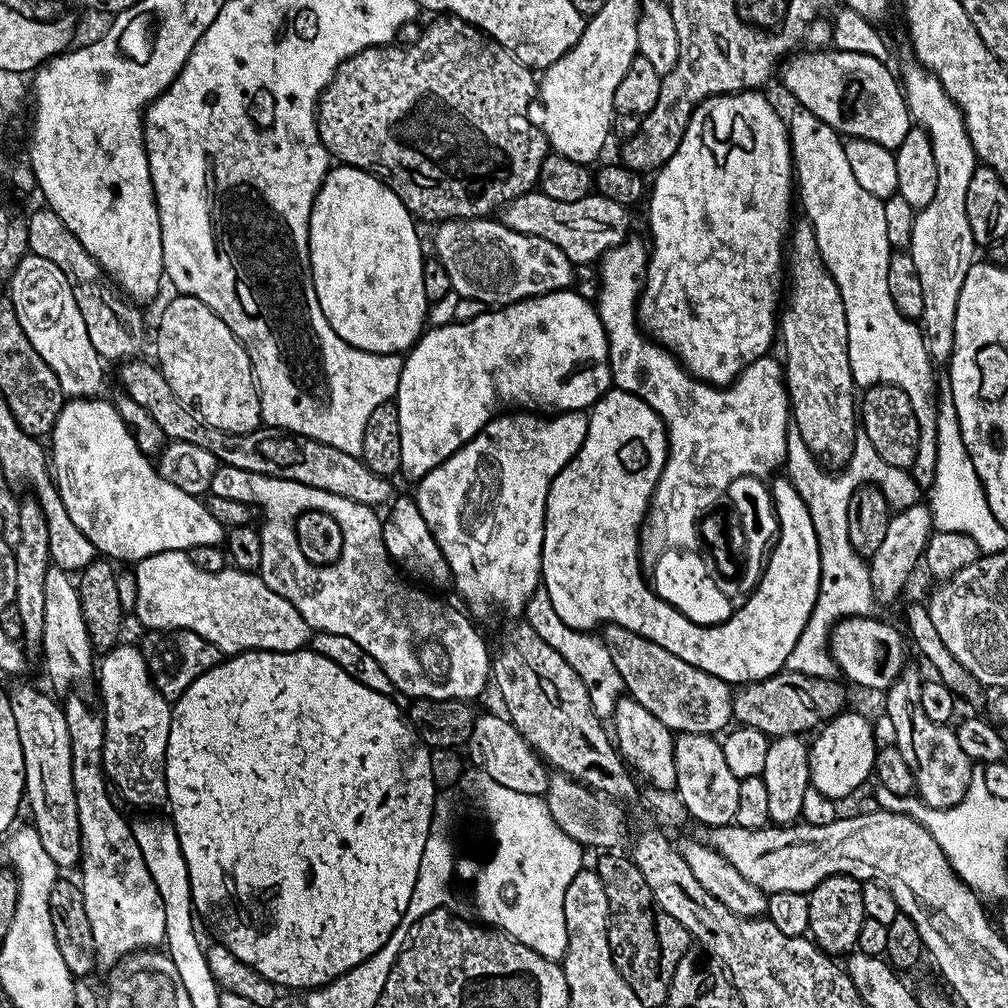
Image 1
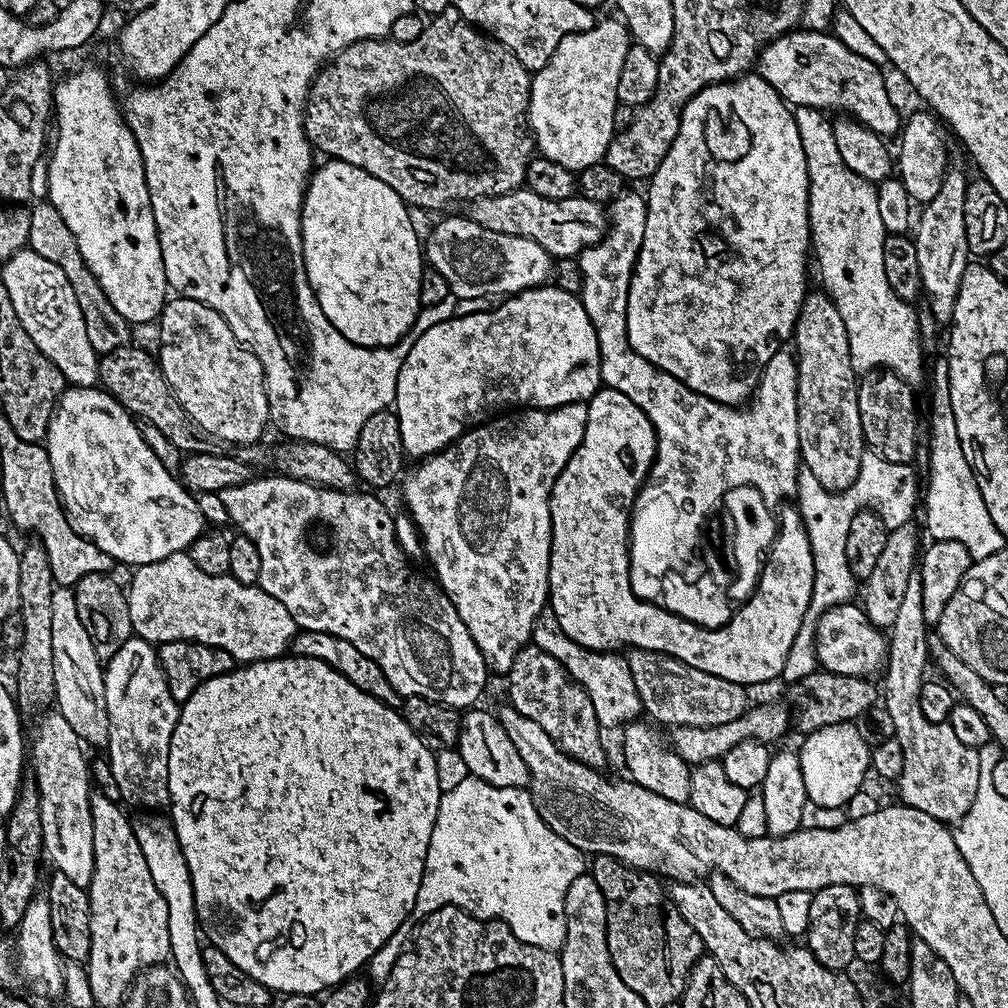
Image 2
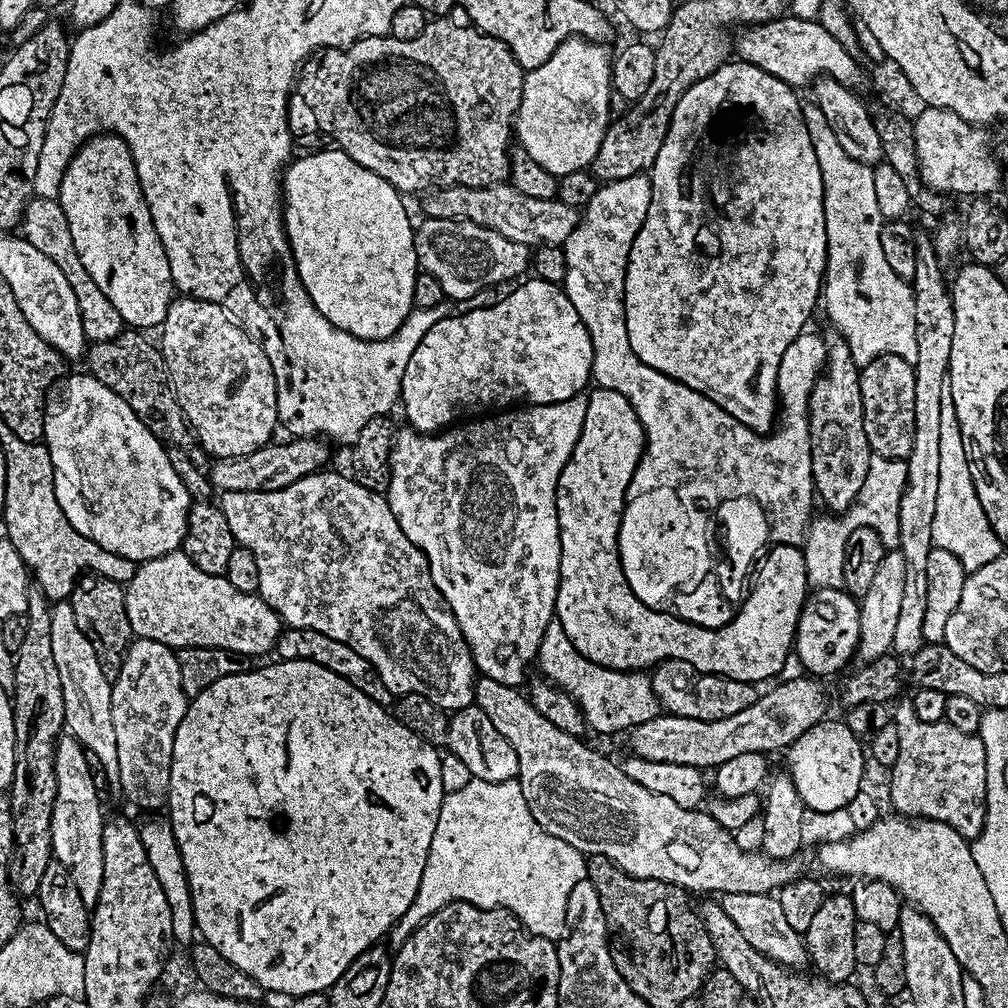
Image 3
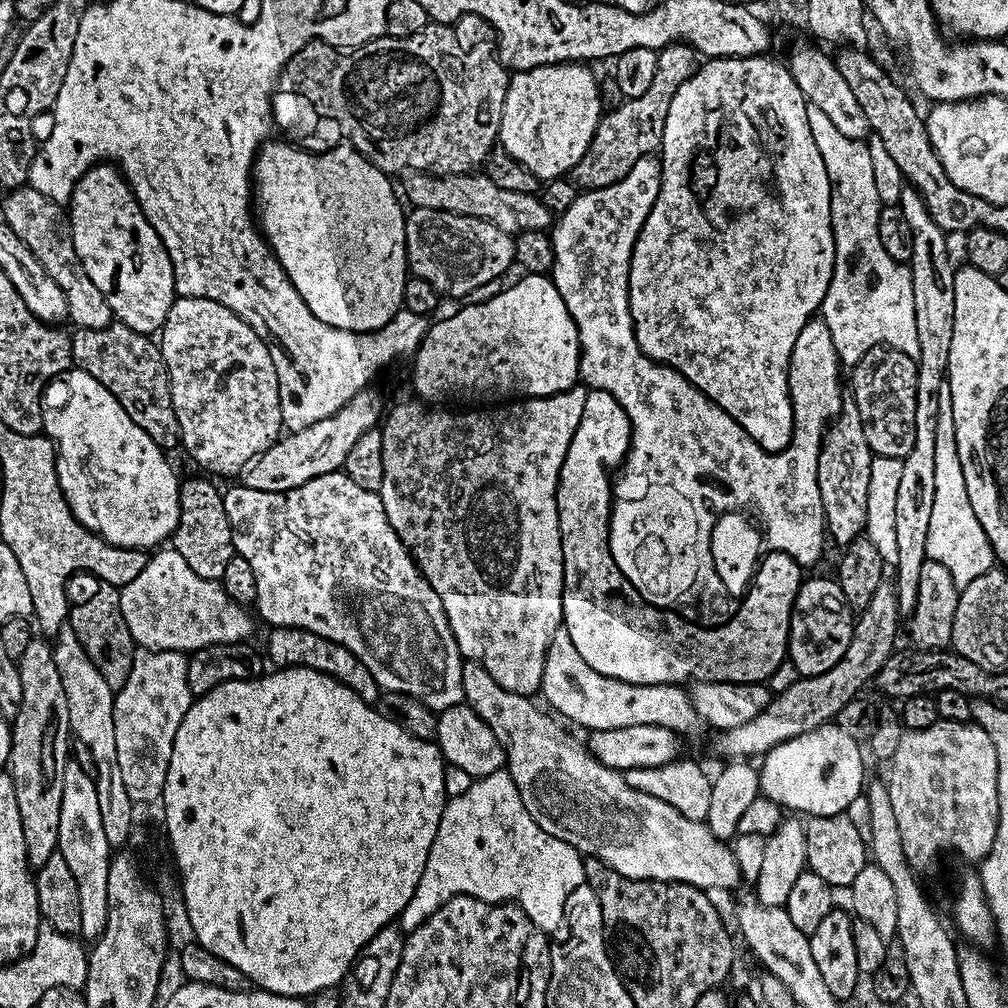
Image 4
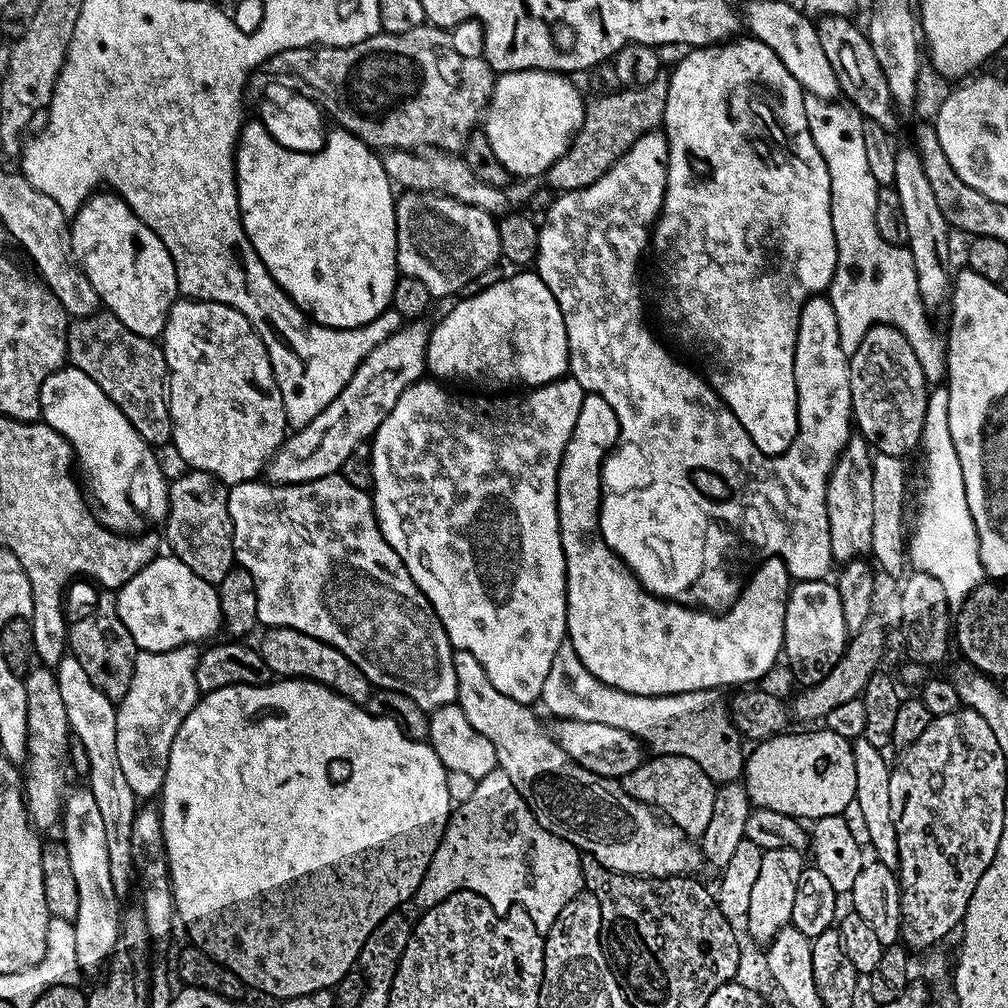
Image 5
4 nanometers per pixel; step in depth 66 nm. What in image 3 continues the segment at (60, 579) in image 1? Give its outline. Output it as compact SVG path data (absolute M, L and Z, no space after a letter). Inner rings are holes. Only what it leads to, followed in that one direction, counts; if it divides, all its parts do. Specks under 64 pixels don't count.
M56 602L51 607L50 643L54 650L54 662L58 665L58 678L62 678L62 702L67 731L81 744L88 756L94 758L96 764L100 763L104 771L103 779L109 785L119 785L118 738L114 738L112 717L112 681L106 678L94 654L94 646L90 646L90 638L82 634L71 603Z

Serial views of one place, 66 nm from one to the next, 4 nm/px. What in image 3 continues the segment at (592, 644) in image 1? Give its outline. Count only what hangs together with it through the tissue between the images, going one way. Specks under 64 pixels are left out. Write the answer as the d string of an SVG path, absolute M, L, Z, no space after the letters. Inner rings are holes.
M553 622L548 625L542 642L540 643L540 655L538 665L545 672L547 679L555 687L562 689L578 707L584 715L585 725L596 732L621 732L627 733L629 730L636 728L642 722L650 722L650 718L661 715L662 709L660 702L657 700L652 683L649 677L643 671L619 672L613 668L603 668L600 664L590 662L577 648L572 645L566 630L562 630L559 623Z

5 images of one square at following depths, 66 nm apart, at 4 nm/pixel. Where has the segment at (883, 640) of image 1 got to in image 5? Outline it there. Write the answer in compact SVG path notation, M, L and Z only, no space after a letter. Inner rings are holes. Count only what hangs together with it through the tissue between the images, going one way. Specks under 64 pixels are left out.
M831 579L798 580L789 587L782 656L797 685L822 682L842 658L849 639L846 618L842 618L842 598L838 598L838 590Z

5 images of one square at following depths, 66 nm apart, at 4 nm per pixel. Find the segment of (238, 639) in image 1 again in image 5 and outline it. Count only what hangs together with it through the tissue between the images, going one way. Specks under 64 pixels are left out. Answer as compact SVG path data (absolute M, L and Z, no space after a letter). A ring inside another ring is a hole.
M157 555L115 593L118 618L141 652L165 652L184 644L199 645L222 628L217 585L206 582L177 556Z

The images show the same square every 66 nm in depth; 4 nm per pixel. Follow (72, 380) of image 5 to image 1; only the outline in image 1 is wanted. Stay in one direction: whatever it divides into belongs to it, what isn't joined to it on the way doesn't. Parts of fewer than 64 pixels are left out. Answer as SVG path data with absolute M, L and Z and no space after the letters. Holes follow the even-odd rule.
M101 398L69 399L62 406L62 410L56 419L56 425L53 426L50 433L50 441L52 440L52 448L50 444L50 468L54 473L56 488L60 491L60 497L66 506L66 514L70 514L70 522L74 522L74 526L78 526L78 530L82 530L82 534L86 534L86 538L90 538L90 542L96 547L97 553L103 554L107 559L113 562L119 562L119 560L139 562L150 558L150 554L187 552L189 548L193 548L194 546L223 545L226 540L225 525L220 525L219 518L203 504L205 501L199 496L186 494L186 490L178 490L178 486L166 482L166 480L160 476L157 465L138 450L138 442L134 442L130 430L126 430L126 422L122 422L122 416L118 414L118 410L112 405L111 399L100 399Z

